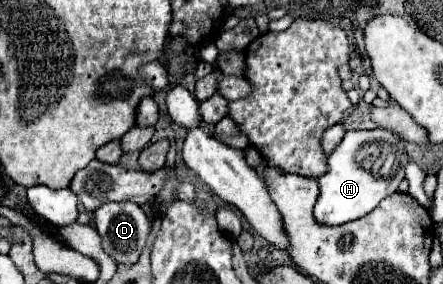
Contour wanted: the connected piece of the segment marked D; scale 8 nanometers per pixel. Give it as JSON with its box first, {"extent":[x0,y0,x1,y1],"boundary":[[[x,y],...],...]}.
{"extent":[94,201,152,265],"boundary":[[[126,201],[126,203],[106,203],[94,211],[94,225],[98,235],[102,237],[102,249],[120,265],[134,265],[144,251],[148,233],[152,231],[152,221],[142,211],[140,205]]]}

